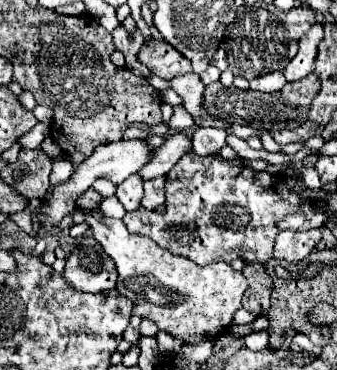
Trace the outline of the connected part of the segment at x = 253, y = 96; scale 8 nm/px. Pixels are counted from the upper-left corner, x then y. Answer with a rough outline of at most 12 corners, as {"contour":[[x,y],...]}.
{"contour":[[318,75],[276,93],[210,83],[204,109],[266,131],[306,123]]}

